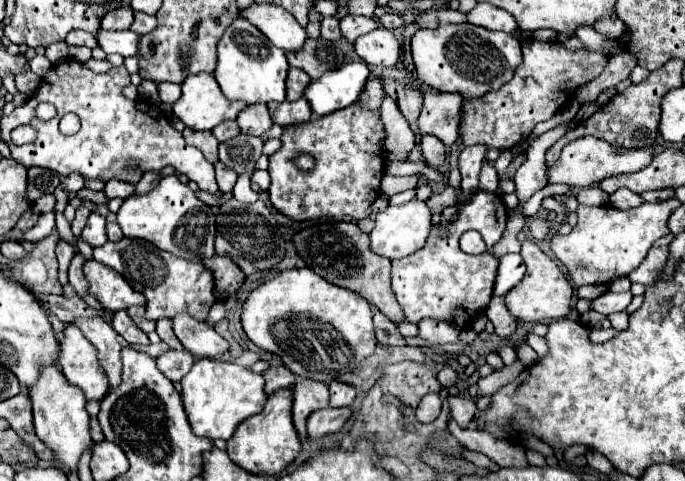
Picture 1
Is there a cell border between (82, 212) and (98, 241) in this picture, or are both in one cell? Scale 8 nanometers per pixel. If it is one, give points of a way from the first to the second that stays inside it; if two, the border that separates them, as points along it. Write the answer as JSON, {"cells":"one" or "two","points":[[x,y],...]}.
{"cells":"two","points":[[80,239],[80,235],[82,235],[82,231],[84,231],[86,223],[88,223],[88,217],[90,217],[92,213]]}

